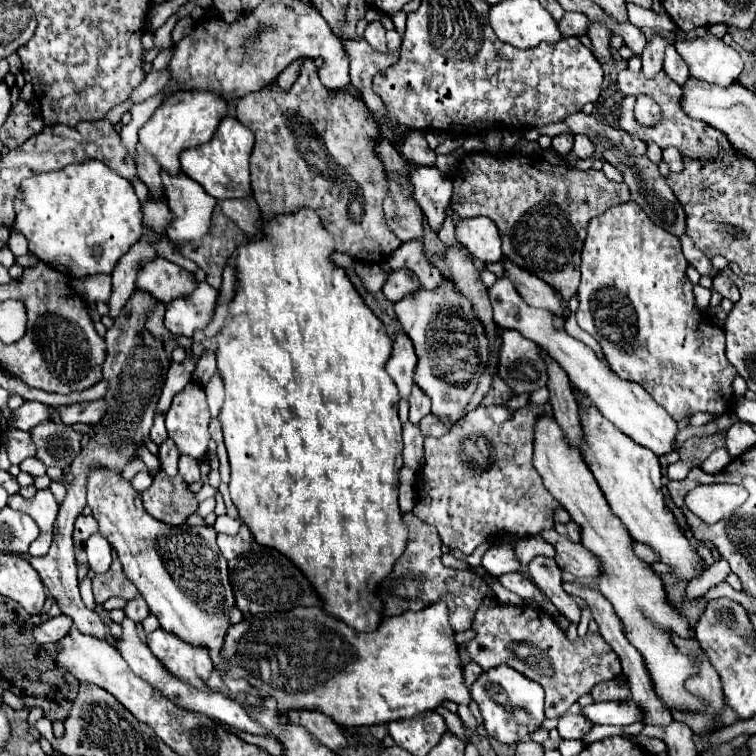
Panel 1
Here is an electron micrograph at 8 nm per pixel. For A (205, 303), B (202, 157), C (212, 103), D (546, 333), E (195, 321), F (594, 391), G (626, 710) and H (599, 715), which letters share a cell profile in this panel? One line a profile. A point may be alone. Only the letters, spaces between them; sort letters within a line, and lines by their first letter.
A E
B
C
D F
G H

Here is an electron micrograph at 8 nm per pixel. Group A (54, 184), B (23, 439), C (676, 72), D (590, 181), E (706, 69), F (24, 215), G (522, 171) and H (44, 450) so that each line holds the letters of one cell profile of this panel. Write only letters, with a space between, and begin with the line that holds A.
A F
B
C
D G
E
H

